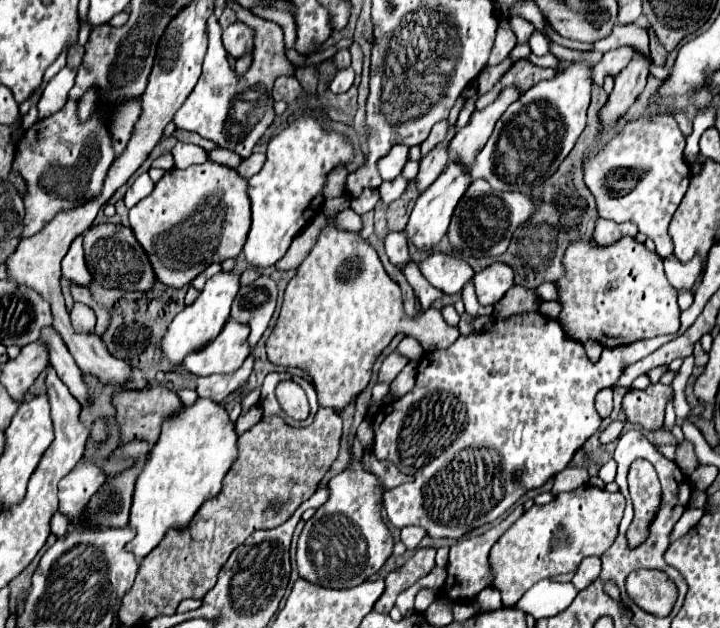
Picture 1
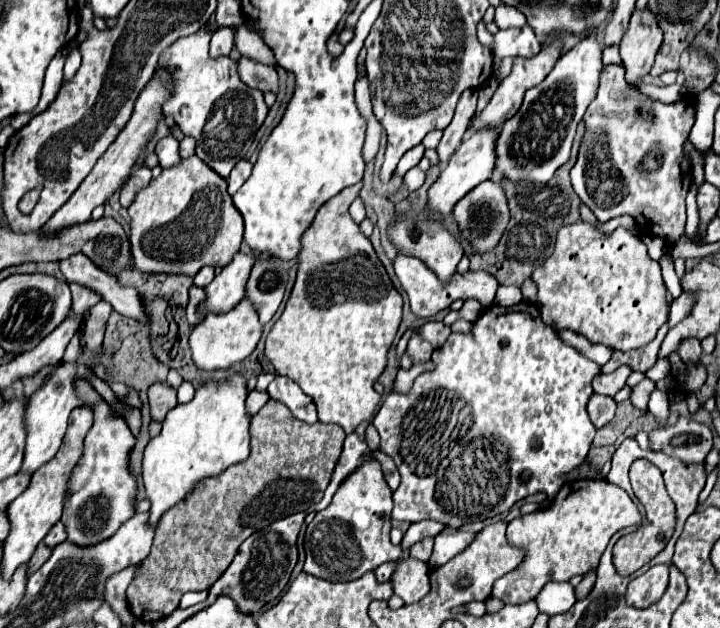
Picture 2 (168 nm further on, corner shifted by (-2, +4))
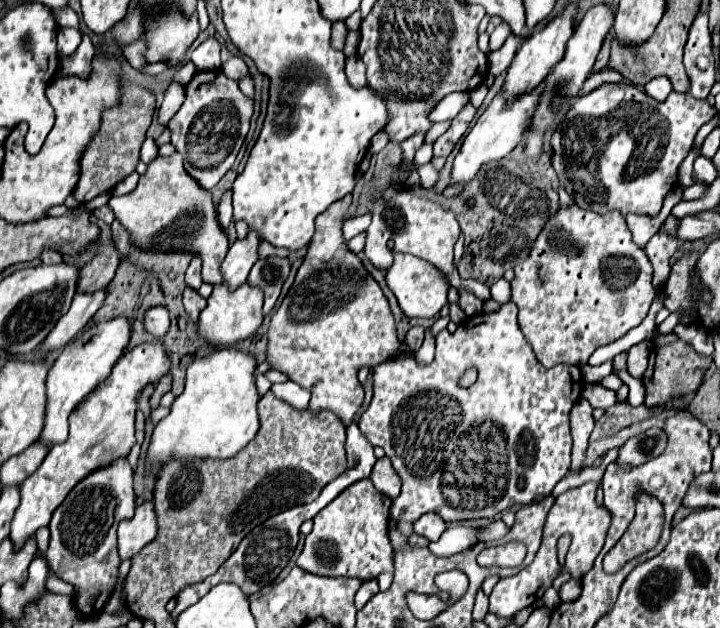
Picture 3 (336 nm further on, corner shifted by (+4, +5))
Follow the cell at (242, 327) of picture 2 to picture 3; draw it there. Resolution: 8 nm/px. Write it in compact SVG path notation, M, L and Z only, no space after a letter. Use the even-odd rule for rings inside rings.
M244 282L236 290L230 290L228 284L214 286L212 296L208 298L208 306L200 314L200 326L198 326L200 336L212 344L224 344L224 346L250 338L260 328L264 318L262 300L264 300L262 290L256 286L250 286L248 282Z

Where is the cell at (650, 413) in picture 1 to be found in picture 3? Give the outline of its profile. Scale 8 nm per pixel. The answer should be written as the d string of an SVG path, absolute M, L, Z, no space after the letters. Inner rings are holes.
M598 384L586 386L586 388L582 390L582 396L590 402L592 408L602 408L602 410L606 410L606 408L610 408L610 406L616 404L616 392L606 390L606 388L598 386Z

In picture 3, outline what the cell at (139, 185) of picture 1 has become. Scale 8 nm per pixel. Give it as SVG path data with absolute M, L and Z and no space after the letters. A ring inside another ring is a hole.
M134 172L134 174L130 174L128 178L124 178L114 190L112 190L112 194L114 196L122 196L122 194L128 194L128 192L132 192L134 188L136 188L136 184L138 184L138 172Z

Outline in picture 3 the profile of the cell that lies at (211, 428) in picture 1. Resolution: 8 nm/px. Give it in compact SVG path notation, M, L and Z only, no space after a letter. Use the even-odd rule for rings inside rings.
M236 348L214 350L212 354L194 360L194 364L190 364L186 372L184 392L174 400L170 414L164 420L160 420L154 428L146 466L150 468L154 462L164 464L170 456L174 458L218 458L218 460L236 456L258 434L258 428L260 428L258 412L256 412L260 394L256 388L254 372L256 372L256 358Z

